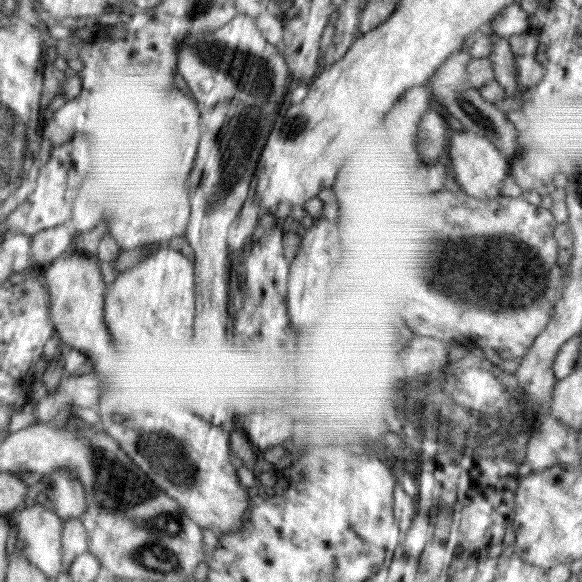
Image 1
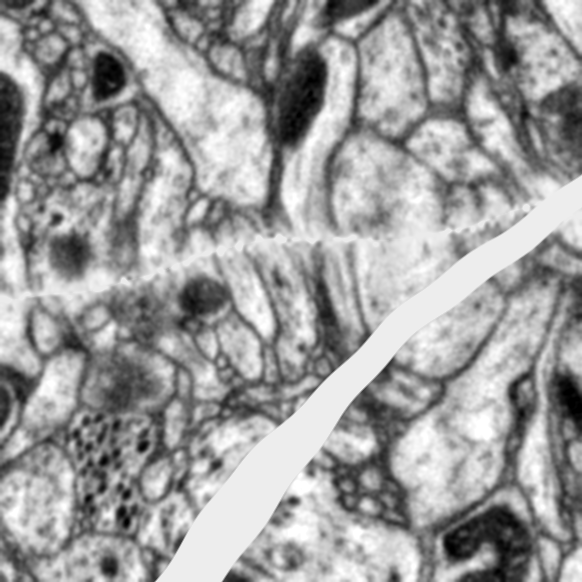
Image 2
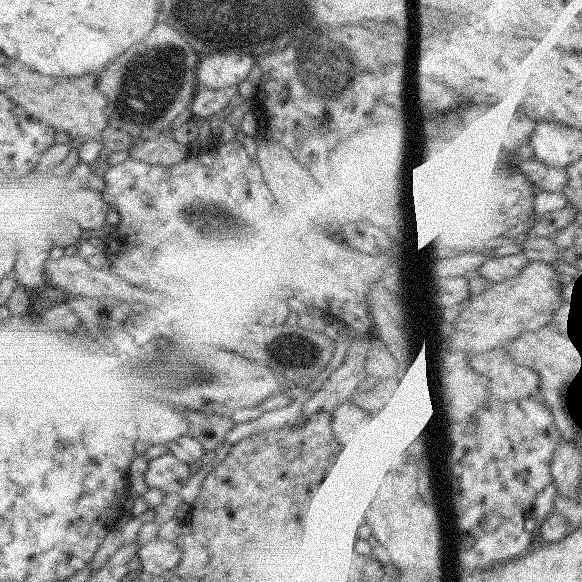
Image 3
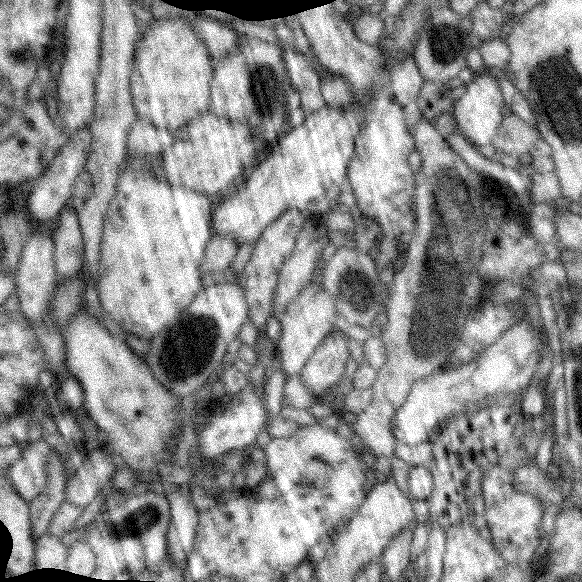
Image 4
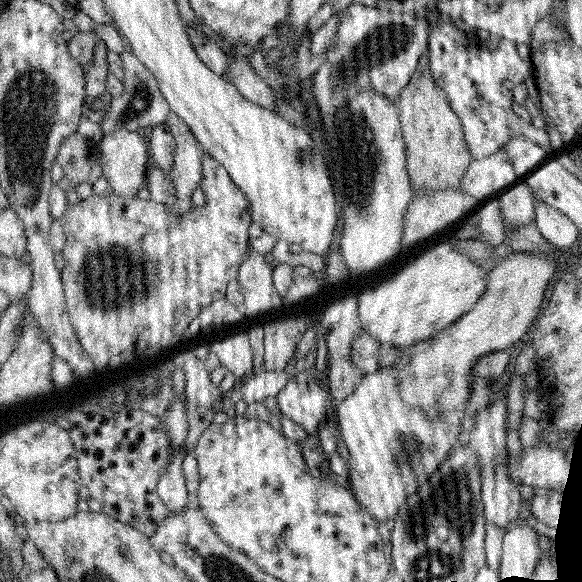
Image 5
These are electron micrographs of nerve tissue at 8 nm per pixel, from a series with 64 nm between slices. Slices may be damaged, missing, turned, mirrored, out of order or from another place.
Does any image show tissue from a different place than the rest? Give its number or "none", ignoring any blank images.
3

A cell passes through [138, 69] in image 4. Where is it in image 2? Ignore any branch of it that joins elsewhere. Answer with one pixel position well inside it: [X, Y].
[392, 79]

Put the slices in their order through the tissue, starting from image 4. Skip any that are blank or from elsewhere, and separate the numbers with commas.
4, 2, 5, 1

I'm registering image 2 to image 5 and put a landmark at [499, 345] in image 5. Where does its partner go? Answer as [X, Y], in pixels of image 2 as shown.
[523, 370]

